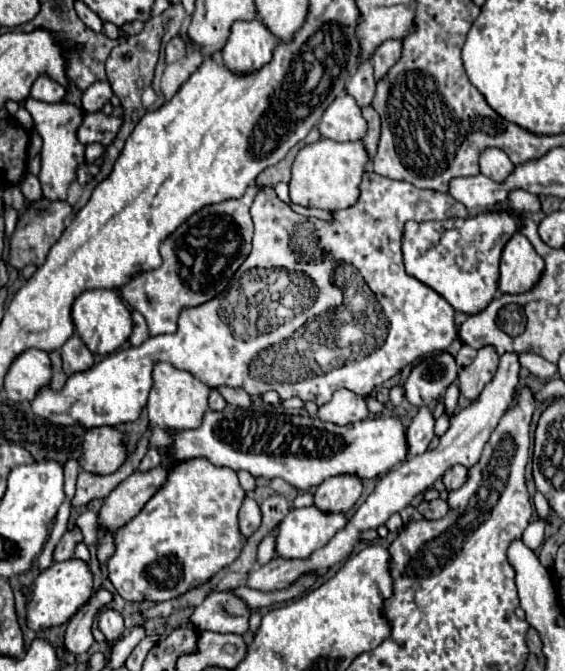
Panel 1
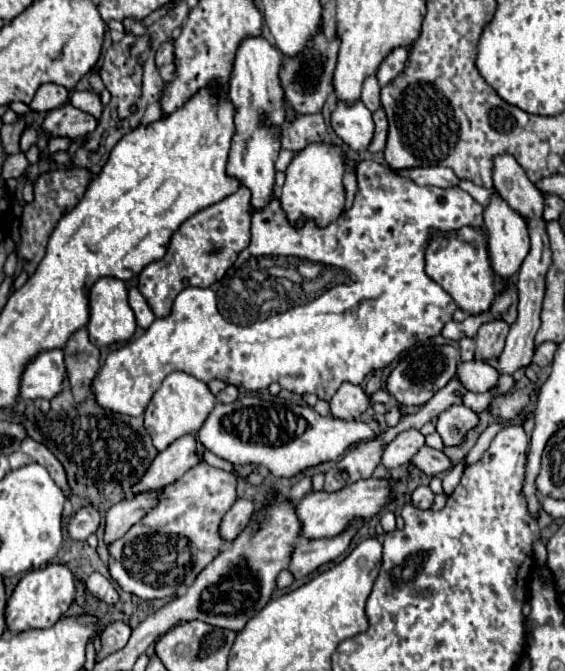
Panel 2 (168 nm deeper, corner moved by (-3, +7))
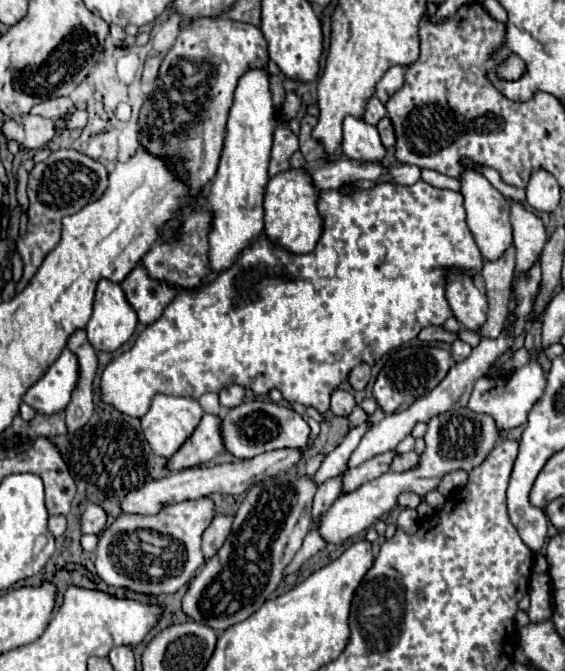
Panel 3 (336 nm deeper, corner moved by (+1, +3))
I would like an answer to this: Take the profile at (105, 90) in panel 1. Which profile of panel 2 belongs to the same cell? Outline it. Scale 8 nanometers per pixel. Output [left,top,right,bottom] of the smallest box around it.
[70,90,102,118]

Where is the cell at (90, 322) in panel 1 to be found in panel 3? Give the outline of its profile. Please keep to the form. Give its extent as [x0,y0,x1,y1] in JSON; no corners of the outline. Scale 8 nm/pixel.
[86,280,138,352]

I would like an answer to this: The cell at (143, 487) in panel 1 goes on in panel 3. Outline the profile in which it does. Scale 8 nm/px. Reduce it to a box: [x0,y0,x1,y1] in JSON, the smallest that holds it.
[168,414,222,470]

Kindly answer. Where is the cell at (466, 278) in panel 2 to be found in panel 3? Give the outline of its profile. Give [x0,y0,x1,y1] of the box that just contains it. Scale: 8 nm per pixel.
[446,270,486,332]

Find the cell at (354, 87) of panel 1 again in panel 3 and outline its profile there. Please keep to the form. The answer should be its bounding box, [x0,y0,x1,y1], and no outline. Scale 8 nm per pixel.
[364,96,386,124]

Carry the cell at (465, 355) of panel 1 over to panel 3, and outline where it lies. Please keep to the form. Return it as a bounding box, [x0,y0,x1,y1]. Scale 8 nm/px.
[452,340,472,362]

